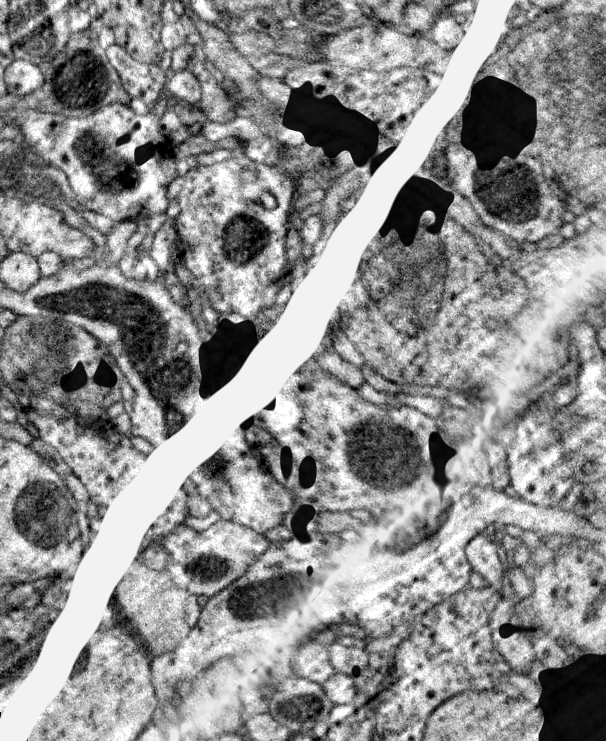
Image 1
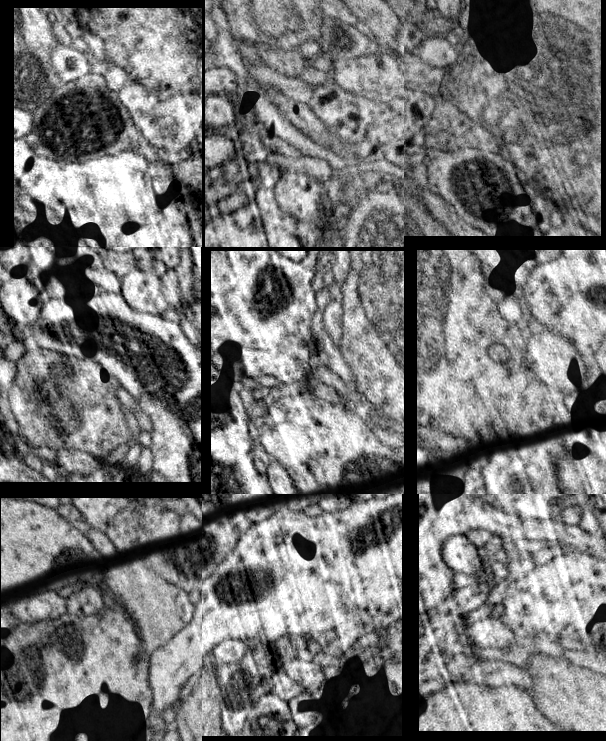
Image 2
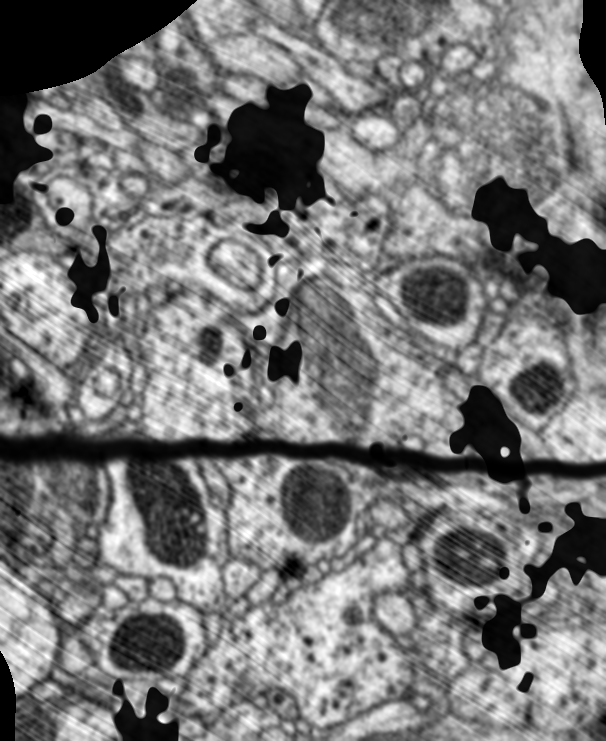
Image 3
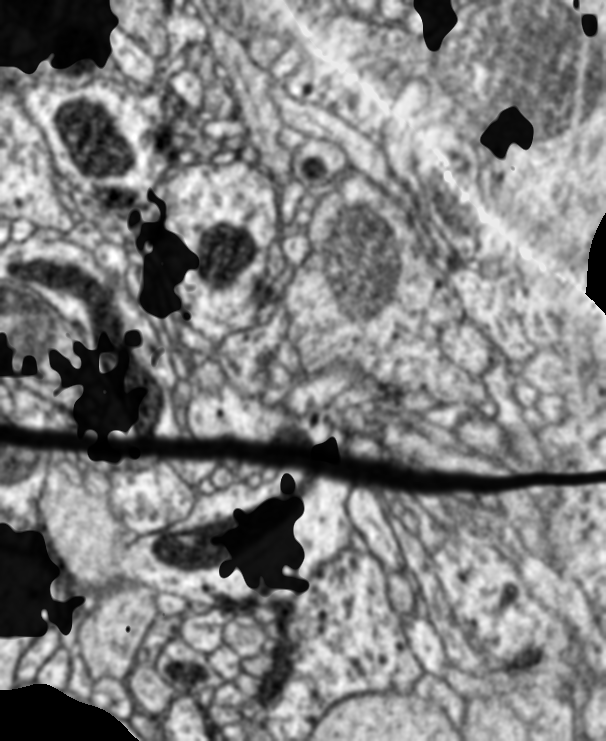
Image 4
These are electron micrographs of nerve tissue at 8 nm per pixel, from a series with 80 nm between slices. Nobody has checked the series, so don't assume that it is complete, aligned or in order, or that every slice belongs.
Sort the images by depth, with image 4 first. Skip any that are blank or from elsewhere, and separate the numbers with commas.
4, 1, 2, 3

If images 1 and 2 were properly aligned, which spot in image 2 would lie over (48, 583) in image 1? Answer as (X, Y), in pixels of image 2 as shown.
(69, 595)

